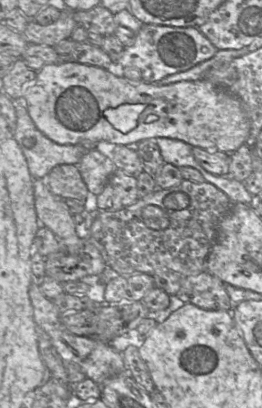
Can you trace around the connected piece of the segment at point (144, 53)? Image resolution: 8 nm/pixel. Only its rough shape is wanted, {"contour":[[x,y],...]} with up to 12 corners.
{"contour":[[143,24],[115,62],[155,83],[212,58],[197,27]]}

